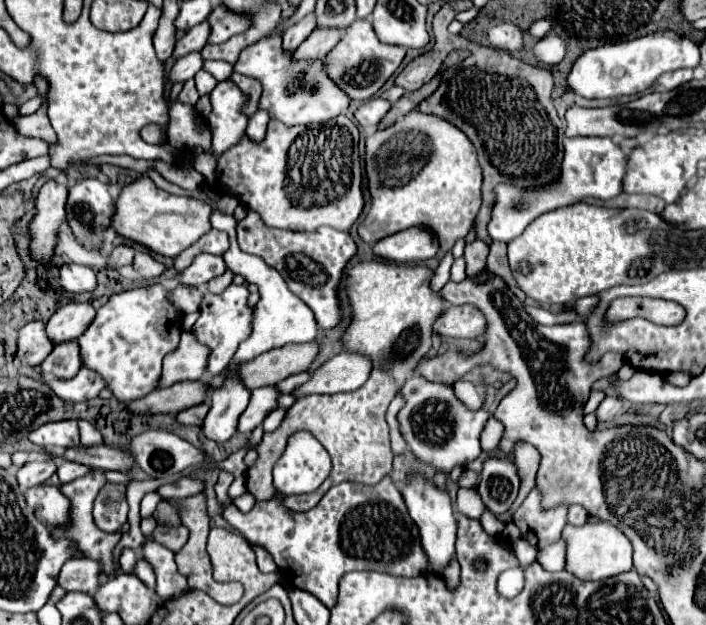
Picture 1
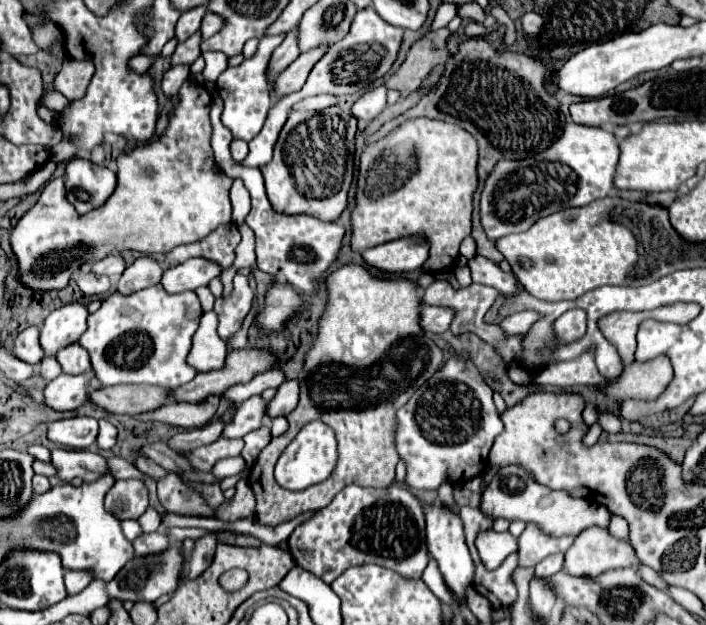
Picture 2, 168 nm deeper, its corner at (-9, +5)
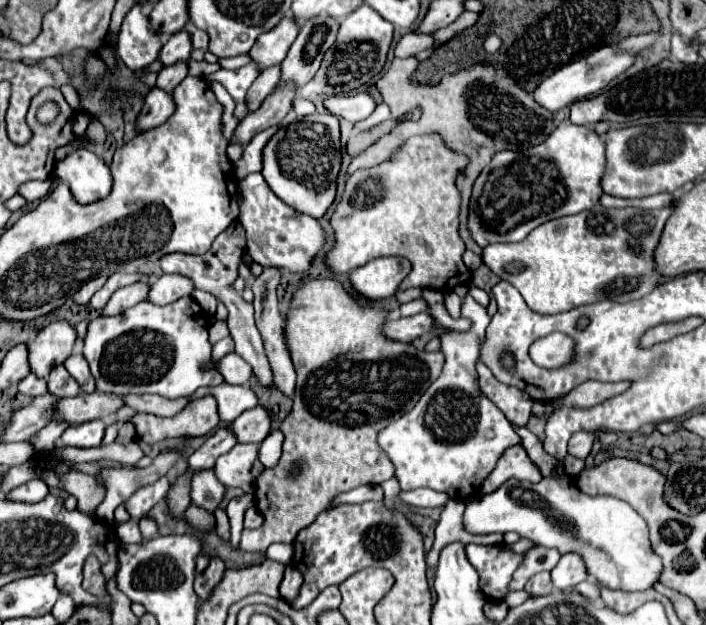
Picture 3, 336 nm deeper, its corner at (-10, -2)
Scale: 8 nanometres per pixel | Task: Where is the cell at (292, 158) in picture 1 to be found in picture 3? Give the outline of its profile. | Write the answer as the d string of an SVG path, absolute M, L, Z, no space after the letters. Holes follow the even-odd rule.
M314 113L308 117L296 117L268 139L262 149L262 175L284 203L320 219L336 197L340 159L338 119L330 113Z

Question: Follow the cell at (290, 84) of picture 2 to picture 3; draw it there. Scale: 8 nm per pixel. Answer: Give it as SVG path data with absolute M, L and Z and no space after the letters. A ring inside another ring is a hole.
M290 85L280 87L278 91L272 91L254 113L246 115L238 123L238 127L234 129L234 135L228 143L248 145L256 133L280 125L284 121L286 113L292 109L292 99L294 99L294 89Z

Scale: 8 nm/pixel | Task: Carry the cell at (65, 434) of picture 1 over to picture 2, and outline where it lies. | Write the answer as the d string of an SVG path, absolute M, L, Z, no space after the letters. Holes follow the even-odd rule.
M65 418L51 422L47 438L55 444L69 448L89 448L97 438L97 420L95 418Z

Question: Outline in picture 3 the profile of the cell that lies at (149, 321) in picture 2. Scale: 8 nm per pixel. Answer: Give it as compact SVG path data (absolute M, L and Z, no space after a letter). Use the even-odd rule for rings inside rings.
M180 297L170 305L152 305L138 303L114 317L96 317L88 325L84 339L84 359L90 365L90 371L96 379L98 391L128 395L128 393L154 393L166 399L178 399L192 395L202 385L220 385L224 379L216 369L208 367L212 345L208 343L208 315L200 311L200 305L192 297Z

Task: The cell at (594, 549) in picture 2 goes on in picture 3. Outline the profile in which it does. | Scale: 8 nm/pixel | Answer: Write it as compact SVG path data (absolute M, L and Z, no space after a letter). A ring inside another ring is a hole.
M568 553L560 557L558 565L550 571L550 575L556 589L570 589L580 581L586 581L586 565L580 555Z

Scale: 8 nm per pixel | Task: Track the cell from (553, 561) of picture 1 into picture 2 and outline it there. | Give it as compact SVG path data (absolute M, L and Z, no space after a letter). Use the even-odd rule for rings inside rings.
M555 554L555 556L547 556L545 560L541 560L537 566L535 566L535 576L553 576L557 574L559 570L563 570L563 554Z

